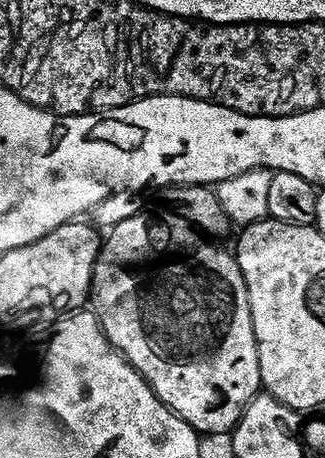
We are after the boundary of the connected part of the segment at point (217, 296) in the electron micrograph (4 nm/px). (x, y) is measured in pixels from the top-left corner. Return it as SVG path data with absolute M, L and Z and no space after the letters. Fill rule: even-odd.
M147 215L132 216L128 220L111 229L103 241L100 251L100 261L96 264L96 270L92 275L92 291L90 293L90 308L96 313L96 321L106 334L106 338L121 354L142 374L142 378L154 390L156 397L166 405L171 412L178 414L196 431L197 434L204 432L231 433L240 415L244 413L244 407L251 402L261 391L260 367L258 366L258 346L254 338L254 326L250 318L250 302L246 294L246 282L242 278L242 270L238 266L235 255L224 248L219 248L219 243L204 242L208 244L196 244L202 240L201 233L177 216L165 215L164 220L147 220Z

